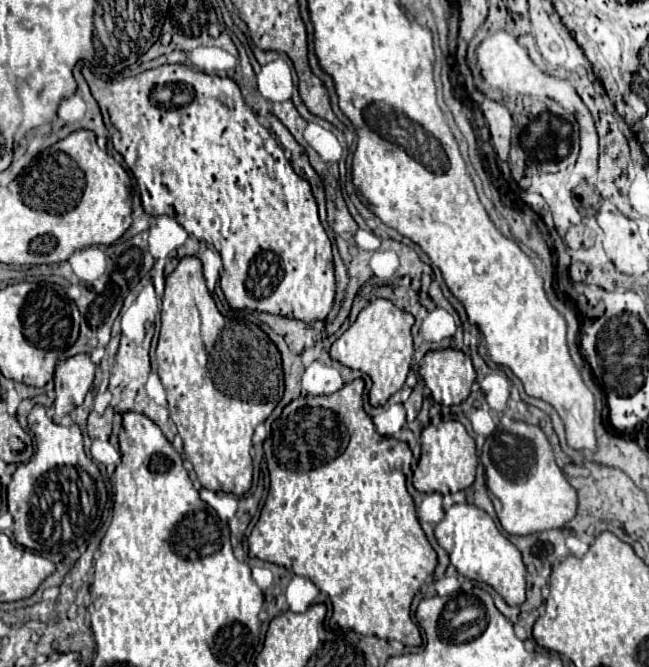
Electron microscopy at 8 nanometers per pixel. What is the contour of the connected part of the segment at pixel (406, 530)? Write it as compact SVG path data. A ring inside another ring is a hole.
M355 379L333 395L323 395L323 397L307 395L307 397L293 399L289 405L285 405L283 413L275 419L273 433L269 439L265 439L265 459L267 459L267 467L269 467L269 475L271 475L271 485L269 485L267 501L261 509L261 517L247 539L249 555L259 557L269 563L275 563L275 565L281 565L285 569L291 569L295 575L311 579L319 587L319 591L329 595L329 599L333 603L333 621L339 627L351 629L361 635L377 635L387 641L401 641L403 645L421 645L419 629L411 621L411 601L413 601L413 595L419 591L419 587L433 573L433 569L437 565L437 553L429 545L429 541L415 517L413 499L407 493L406 477L402 471L402 466L407 464L401 462L401 457L410 457L413 456L413 453L407 443L377 433L371 417L363 411L363 389L365 389L363 379Z

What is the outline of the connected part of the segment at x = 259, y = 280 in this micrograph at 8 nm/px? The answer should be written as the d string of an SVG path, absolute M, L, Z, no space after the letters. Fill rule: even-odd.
M161 65L149 71L143 71L135 77L114 79L100 78L84 66L81 70L85 81L89 83L89 89L95 97L95 101L101 107L105 127L111 133L113 147L123 155L127 167L137 179L139 193L141 193L141 202L145 213L159 217L159 215L169 215L177 219L177 223L193 237L199 241L205 241L207 245L213 245L223 259L223 275L221 275L221 289L225 293L227 303L233 309L251 309L251 311L265 311L289 319L299 319L299 321L325 321L327 313L331 311L333 297L335 297L335 275L333 275L333 259L331 259L331 241L319 221L317 215L317 203L311 195L309 183L299 177L289 161L283 155L283 149L277 145L273 135L257 121L255 113L249 109L249 105L243 101L241 91L237 83L229 77L217 77L217 75L207 75L203 71L189 69L187 65Z

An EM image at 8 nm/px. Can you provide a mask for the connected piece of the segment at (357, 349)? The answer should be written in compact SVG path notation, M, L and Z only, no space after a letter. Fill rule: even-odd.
M375 299L359 313L355 323L333 343L331 359L351 369L359 369L373 379L373 389L369 393L371 405L385 405L387 399L403 387L414 353L411 337L413 321L415 319L411 313L401 311L389 299Z

